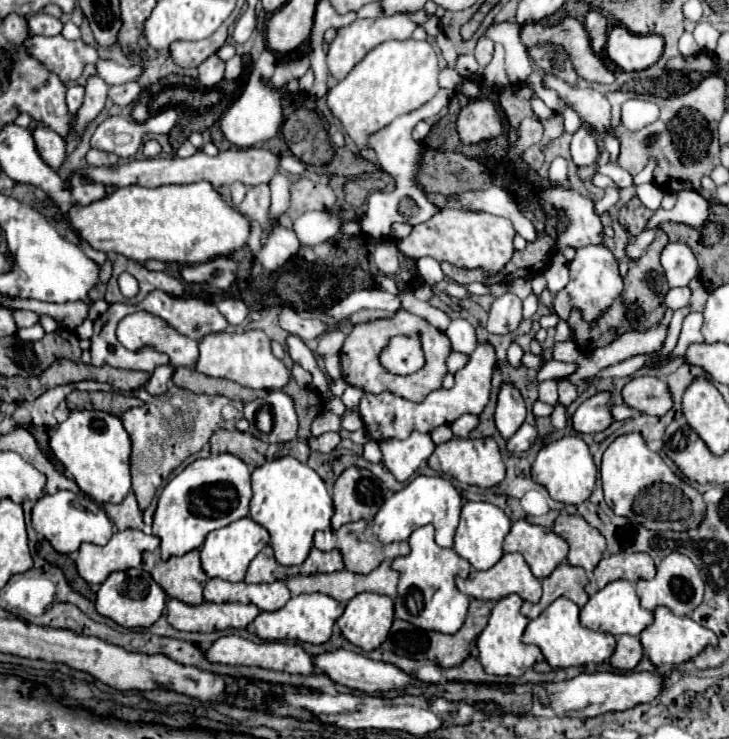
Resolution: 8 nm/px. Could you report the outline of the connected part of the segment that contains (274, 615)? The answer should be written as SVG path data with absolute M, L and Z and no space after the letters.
M299 594L293 596L281 610L261 612L253 624L255 624L255 634L267 642L299 640L309 644L323 644L331 638L333 626L341 614L343 614L343 604L335 602L335 598L327 598L325 594Z

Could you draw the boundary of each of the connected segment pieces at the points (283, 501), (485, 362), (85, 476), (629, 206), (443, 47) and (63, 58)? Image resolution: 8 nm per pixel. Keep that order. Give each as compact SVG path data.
M291 456L255 468L251 480L253 500L249 516L271 534L271 546L275 550L277 562L283 566L303 564L313 548L313 534L317 530L327 530L335 512L325 482L313 468Z
M477 342L477 350L473 350L471 354L475 356L469 358L469 364L455 374L455 386L451 390L445 390L445 388L433 390L423 402L411 402L391 392L383 392L383 394L365 392L357 410L361 414L369 440L375 440L375 442L383 442L389 438L401 440L401 438L407 438L413 430L433 432L437 426L453 424L459 416L463 416L469 410L473 410L473 414L479 416L489 402L491 376L493 376L493 366L497 358L495 358L495 348L489 342Z
M75 410L69 414L69 418L61 424L57 424L51 430L51 440L49 446L57 460L63 462L67 474L75 478L79 488L87 492L95 502L111 502L111 504L121 504L125 496L131 492L131 438L127 430L123 428L123 422L119 416L107 414L107 412L97 412L97 410Z
M635 196L619 210L619 224L629 234L639 234L645 228L645 222L653 216L651 210L647 210L641 200Z
M441 32L437 36L437 45L439 46L442 55L446 62L448 63L448 66L455 66L455 62L457 60L458 53L453 47L452 42L447 38L444 32Z
M61 34L53 38L31 36L25 42L29 54L53 70L61 82L73 82L81 76L85 64L101 64L95 48L83 40L67 40Z

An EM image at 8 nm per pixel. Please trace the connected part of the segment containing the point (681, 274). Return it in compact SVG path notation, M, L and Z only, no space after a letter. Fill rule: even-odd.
M673 242L665 246L661 254L661 266L665 270L665 276L671 288L689 286L691 278L697 276L699 272L693 252L683 242Z

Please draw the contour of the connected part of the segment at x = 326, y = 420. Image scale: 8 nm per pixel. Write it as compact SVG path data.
M329 411L322 412L311 424L313 437L318 437L326 432L339 432L340 429L340 417Z

